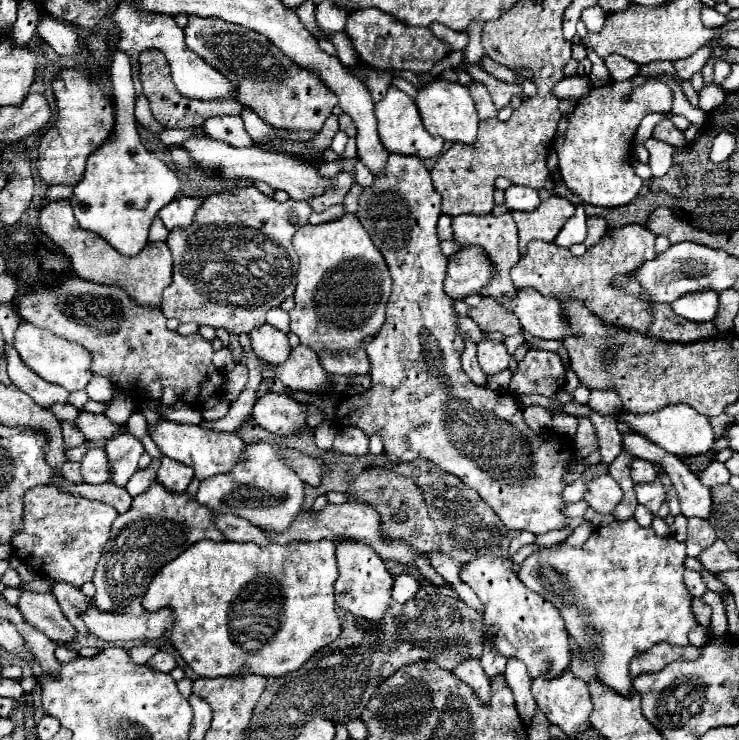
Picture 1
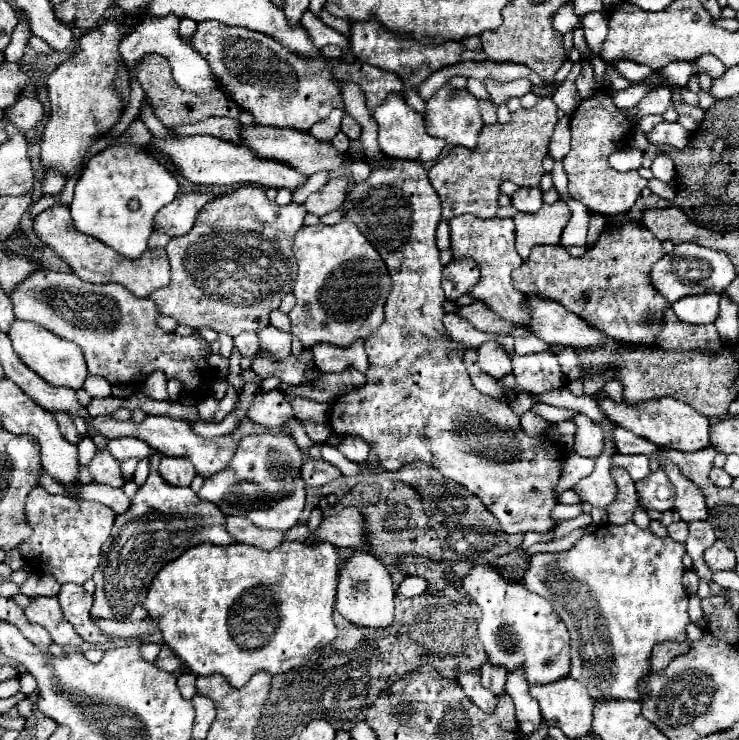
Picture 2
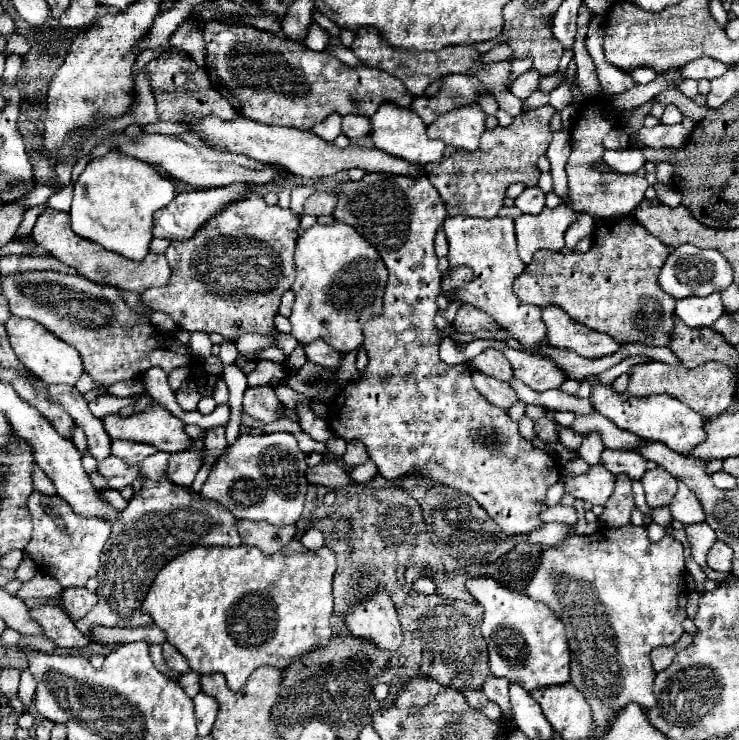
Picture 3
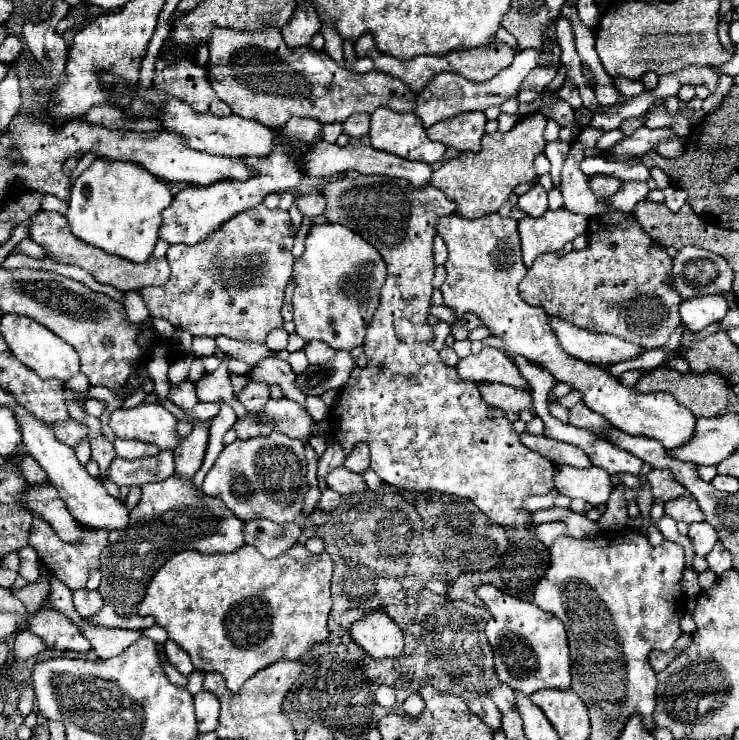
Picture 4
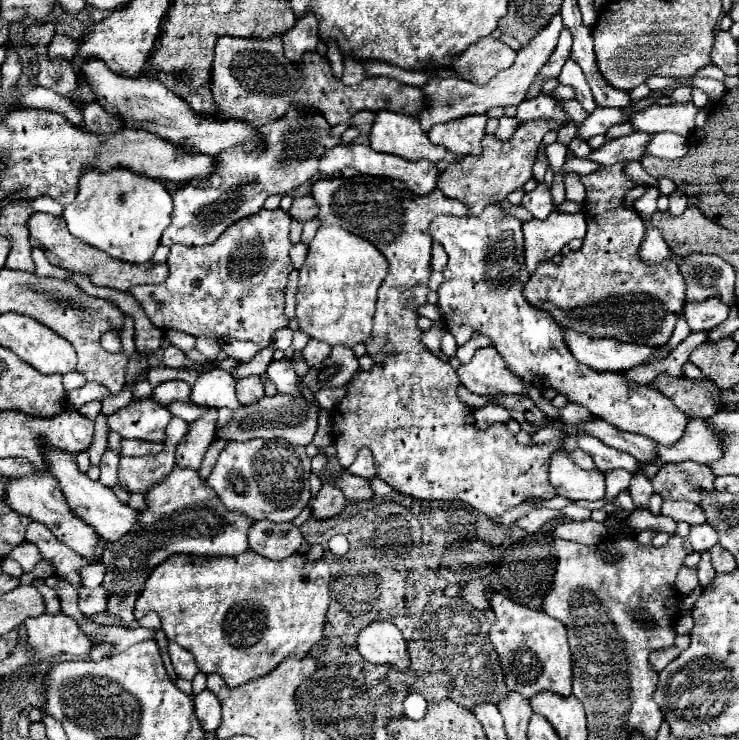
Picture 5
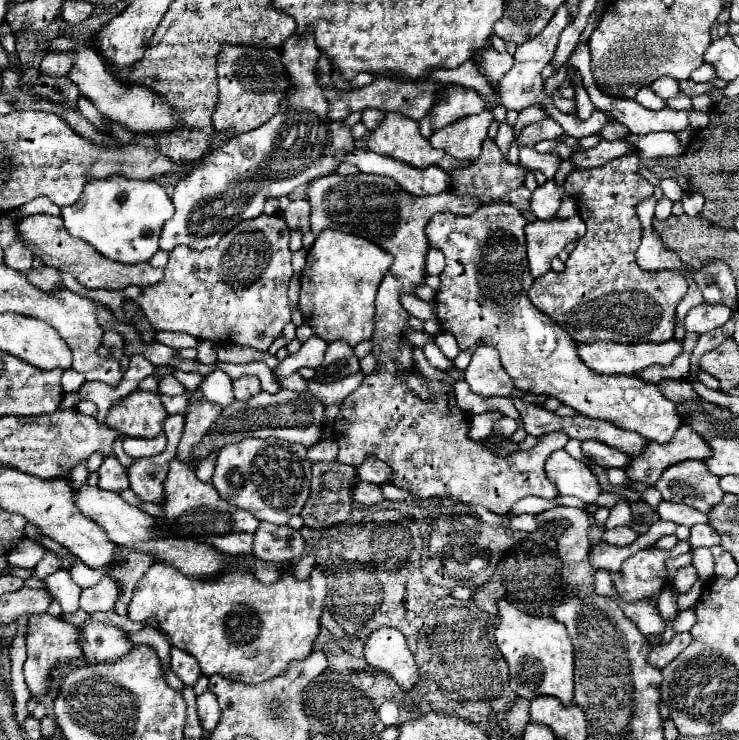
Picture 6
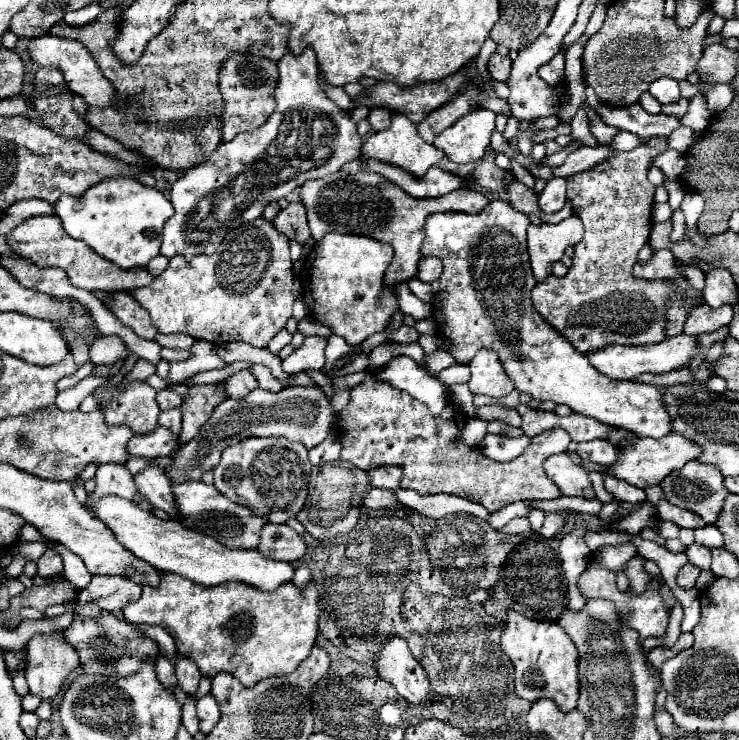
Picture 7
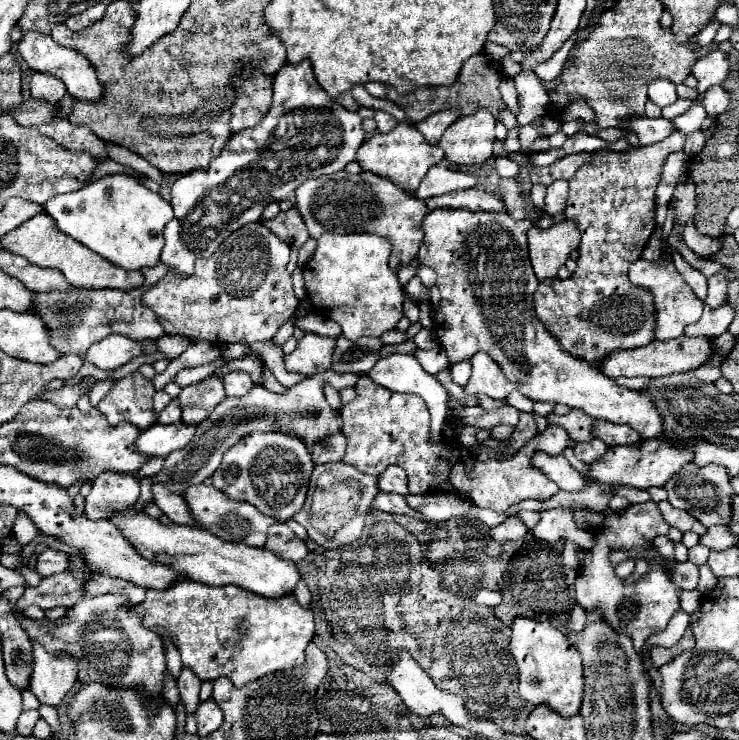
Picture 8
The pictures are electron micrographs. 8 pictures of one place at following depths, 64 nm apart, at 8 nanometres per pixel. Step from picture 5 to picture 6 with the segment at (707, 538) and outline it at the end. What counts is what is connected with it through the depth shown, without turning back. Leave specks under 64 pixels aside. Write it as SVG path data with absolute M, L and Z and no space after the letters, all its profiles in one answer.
M710 524L692 526L692 534L690 534L692 548L710 548L714 544L720 544L720 536L714 532L714 528Z

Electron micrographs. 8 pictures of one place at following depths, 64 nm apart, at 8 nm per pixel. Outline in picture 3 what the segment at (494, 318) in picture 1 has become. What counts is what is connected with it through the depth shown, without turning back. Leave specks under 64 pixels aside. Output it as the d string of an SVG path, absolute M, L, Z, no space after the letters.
M464 304L454 320L458 332L480 332L480 330L500 330L500 326L482 310Z

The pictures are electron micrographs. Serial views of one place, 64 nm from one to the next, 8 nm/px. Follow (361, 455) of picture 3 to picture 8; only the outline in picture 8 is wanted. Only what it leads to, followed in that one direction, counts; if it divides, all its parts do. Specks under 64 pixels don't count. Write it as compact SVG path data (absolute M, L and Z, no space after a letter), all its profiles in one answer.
M388 466L378 476L378 488L382 492L396 492L396 494L408 494L406 488L406 472L400 466Z

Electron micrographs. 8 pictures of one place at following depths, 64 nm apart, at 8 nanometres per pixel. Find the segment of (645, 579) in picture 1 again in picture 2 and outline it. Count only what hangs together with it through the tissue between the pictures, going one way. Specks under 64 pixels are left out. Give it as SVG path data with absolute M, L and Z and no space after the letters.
M634 522L622 526L600 526L600 534L586 534L574 548L554 554L534 554L530 564L536 564L536 576L524 574L524 586L550 600L552 608L566 624L572 638L572 668L570 676L586 684L592 700L596 696L640 700L636 688L638 680L648 674L648 656L658 642L684 642L688 618L688 594L682 586L684 574L684 544L674 542L670 536L658 538L650 528L638 528Z

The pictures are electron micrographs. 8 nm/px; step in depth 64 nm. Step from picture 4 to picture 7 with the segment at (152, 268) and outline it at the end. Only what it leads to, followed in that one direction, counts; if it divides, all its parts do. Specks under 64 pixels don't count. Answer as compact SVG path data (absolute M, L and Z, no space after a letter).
M32 216L32 218L24 220L20 226L16 226L6 238L8 238L8 244L12 246L12 250L16 250L24 258L28 258L32 264L58 266L68 274L70 282L76 288L84 288L90 292L94 292L94 290L124 292L130 288L148 286L156 280L156 276L152 276L146 268L124 270L124 268L104 260L100 254L92 252L92 248L88 248L88 244L84 244L82 240L74 240L72 236L68 236L60 224L60 218L56 218L56 216Z

